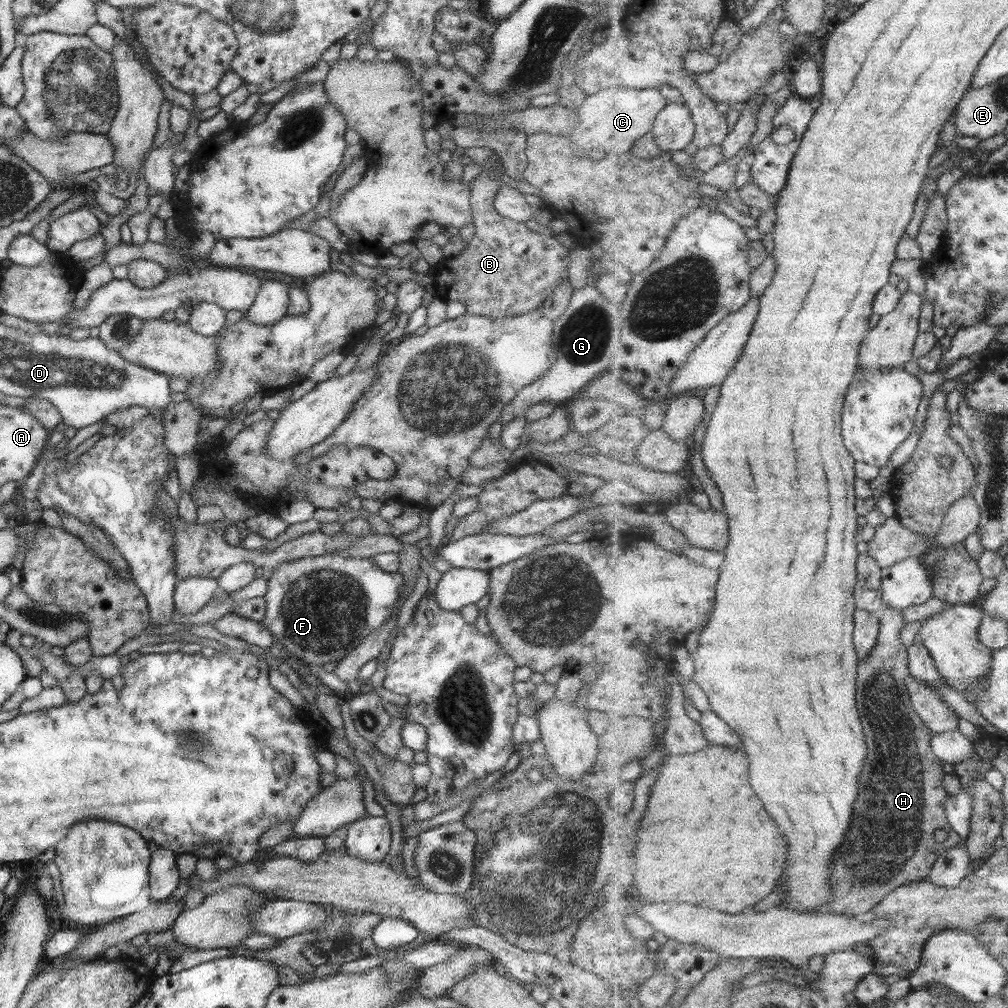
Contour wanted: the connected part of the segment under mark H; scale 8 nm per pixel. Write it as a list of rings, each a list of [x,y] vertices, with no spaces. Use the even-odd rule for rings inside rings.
[[[885,606],[880,616],[880,634],[873,652],[860,661],[857,679],[857,707],[861,722],[864,725],[864,735],[869,748],[867,770],[871,774],[861,776],[861,796],[855,804],[853,826],[847,834],[845,844],[835,851],[832,859],[830,883],[834,897],[832,901],[811,910],[817,914],[846,914],[847,916],[863,915],[873,910],[878,904],[900,885],[927,880],[936,860],[951,848],[958,847],[962,836],[953,830],[949,822],[944,804],[948,799],[943,788],[943,774],[949,772],[947,764],[933,752],[932,736],[935,734],[924,720],[913,709],[912,697],[905,681],[910,675],[908,667],[908,648],[903,644],[901,632],[907,626],[902,615],[903,610]],[[944,830],[948,839],[937,842],[935,832]]]

